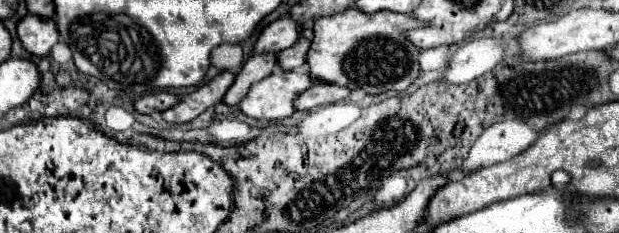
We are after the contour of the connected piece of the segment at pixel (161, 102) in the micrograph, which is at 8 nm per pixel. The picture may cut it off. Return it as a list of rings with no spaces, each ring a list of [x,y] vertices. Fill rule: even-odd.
[[[151,92],[151,94],[137,98],[133,102],[133,108],[141,114],[155,114],[155,112],[163,112],[169,106],[175,106],[175,104],[177,104],[175,94],[171,94],[171,92]]]

